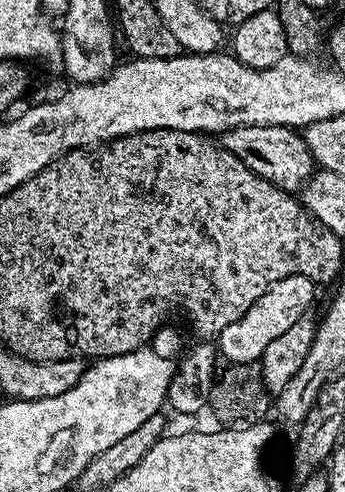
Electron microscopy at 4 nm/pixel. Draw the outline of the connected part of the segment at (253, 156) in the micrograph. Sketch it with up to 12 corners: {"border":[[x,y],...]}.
{"border":[[239,126],[219,135],[278,189],[296,192],[314,173],[303,133]]}

